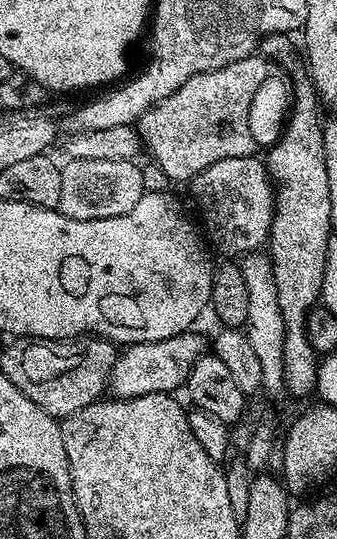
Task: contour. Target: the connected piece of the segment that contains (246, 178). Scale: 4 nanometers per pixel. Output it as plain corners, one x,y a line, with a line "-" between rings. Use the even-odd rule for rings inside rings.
251,155
249,157
233,157
232,159
220,159
220,163
212,163
212,167
208,167
204,171
200,171
195,175
195,177
189,182
188,188
190,188
190,193
194,196
194,201
198,204
198,209
202,212
202,221
201,224
204,226
204,233
207,238
211,242
212,240
215,241
216,244
219,245
220,248
226,252
226,255
234,255
230,253
238,253
237,255
254,255
259,252
258,249
267,244
270,239
270,228
272,227
272,219
274,218
274,195
275,195
275,188
271,182
270,174
266,172
266,166
263,164
261,160
257,161
257,156

